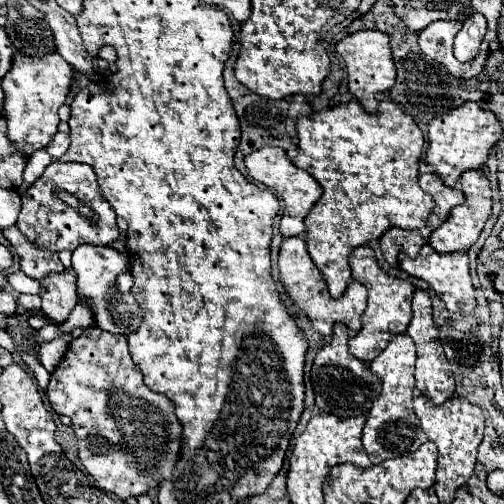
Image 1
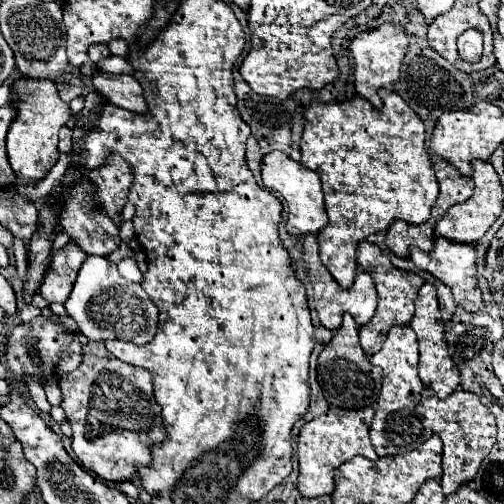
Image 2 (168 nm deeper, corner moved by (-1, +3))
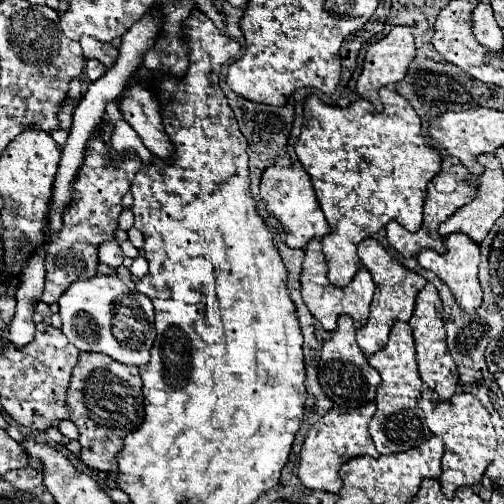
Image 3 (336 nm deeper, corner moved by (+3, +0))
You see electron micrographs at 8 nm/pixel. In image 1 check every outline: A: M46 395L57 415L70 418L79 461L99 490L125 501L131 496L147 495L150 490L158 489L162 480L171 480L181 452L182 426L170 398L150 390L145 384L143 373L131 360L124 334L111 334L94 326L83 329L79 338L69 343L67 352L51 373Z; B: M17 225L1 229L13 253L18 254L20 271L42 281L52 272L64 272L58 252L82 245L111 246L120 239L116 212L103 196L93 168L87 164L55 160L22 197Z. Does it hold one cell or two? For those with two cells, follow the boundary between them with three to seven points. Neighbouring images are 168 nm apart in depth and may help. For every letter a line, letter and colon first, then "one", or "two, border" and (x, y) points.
A: one
B: two, border (17, 225), (18, 229), (32, 242), (56, 253)

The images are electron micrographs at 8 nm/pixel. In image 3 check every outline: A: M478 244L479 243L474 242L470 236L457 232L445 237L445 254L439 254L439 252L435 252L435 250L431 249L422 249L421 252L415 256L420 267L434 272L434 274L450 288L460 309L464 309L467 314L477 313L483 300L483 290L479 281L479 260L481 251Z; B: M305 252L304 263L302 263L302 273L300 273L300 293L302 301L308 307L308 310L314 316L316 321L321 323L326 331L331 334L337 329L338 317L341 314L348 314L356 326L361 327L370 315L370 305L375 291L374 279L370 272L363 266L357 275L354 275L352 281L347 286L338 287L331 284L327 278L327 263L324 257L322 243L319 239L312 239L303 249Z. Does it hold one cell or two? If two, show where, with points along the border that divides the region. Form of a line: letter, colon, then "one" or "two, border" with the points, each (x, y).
A: one
B: one

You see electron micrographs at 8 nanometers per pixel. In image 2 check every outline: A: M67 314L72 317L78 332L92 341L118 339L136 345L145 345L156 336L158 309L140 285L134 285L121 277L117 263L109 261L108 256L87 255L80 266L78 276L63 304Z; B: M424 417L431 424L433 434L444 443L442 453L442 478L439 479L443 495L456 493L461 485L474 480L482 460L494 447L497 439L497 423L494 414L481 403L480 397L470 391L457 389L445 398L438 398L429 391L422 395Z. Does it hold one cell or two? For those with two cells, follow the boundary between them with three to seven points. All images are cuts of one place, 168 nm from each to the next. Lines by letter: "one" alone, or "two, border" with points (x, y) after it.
A: one
B: one

